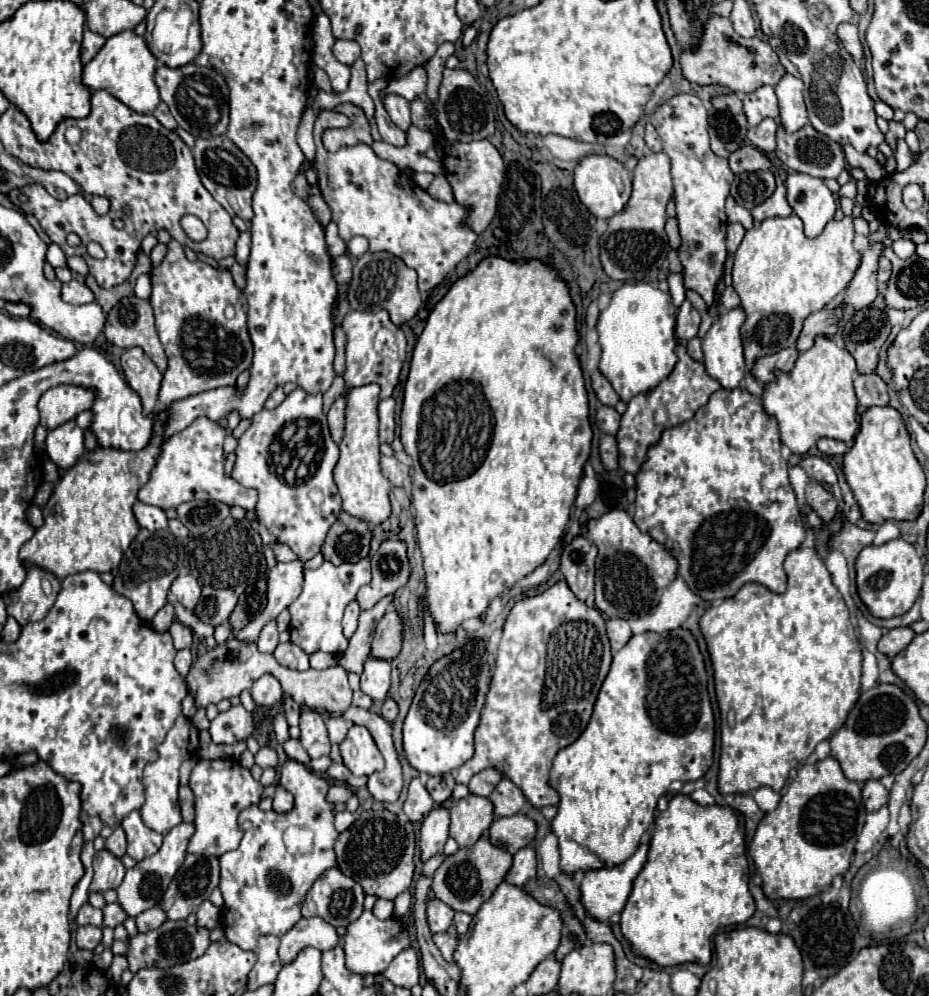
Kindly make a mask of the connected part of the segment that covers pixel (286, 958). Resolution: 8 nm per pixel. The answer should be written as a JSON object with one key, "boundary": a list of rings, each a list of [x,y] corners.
{"boundary":[[[301,918],[285,936],[281,936],[279,958],[283,964],[291,962],[295,954],[307,946],[313,946],[321,952],[331,950],[339,944],[339,934],[335,926],[325,922],[323,918]]]}

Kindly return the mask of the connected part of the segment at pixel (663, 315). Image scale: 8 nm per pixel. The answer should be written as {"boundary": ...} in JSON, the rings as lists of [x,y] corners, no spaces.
{"boundary":[[[647,282],[625,283],[613,292],[609,306],[601,312],[597,322],[601,362],[599,370],[615,386],[623,402],[633,396],[655,390],[677,364],[675,338],[677,308],[667,292]]]}

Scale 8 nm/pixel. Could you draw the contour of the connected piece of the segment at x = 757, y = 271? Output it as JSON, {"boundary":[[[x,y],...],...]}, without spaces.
{"boundary":[[[799,216],[767,218],[747,230],[735,252],[733,288],[747,314],[741,326],[745,362],[753,366],[755,358],[775,354],[795,344],[803,320],[831,304],[851,282],[861,264],[861,252],[853,246],[855,230],[851,218],[831,220],[817,238],[807,238]]]}

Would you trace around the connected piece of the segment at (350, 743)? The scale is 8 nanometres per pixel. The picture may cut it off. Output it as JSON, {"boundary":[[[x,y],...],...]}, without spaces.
{"boundary":[[[353,726],[349,730],[347,738],[341,742],[341,756],[355,776],[369,776],[383,770],[383,756],[365,726]]]}

